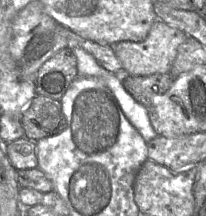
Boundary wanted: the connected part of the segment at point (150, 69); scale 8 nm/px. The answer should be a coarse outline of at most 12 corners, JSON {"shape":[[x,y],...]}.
{"shape":[[157,19],[143,41],[113,48],[125,75],[170,71],[187,37]]}

